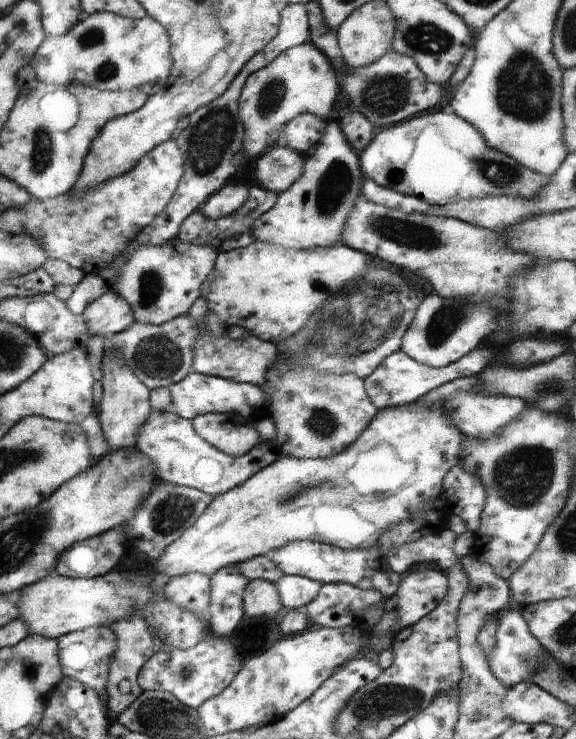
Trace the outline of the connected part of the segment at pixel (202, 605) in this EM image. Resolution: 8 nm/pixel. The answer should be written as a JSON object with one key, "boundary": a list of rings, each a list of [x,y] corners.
{"boundary":[[[188,573],[171,578],[164,588],[164,596],[170,598],[176,606],[207,618],[207,608],[211,602],[210,578],[206,574]]]}

